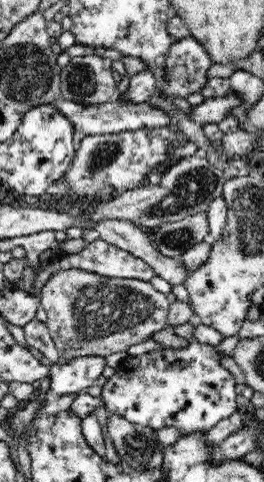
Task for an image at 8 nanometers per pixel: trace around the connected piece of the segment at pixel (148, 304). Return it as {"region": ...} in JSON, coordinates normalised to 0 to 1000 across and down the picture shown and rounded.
{"region":[[[314,560],[216,564],[152,598],[152,633],[178,649],[193,703],[223,739],[277,747],[303,739],[413,739],[481,728],[492,718],[549,710],[595,689],[636,680],[640,624],[629,610],[595,604],[564,583],[443,579],[375,573]]]}

